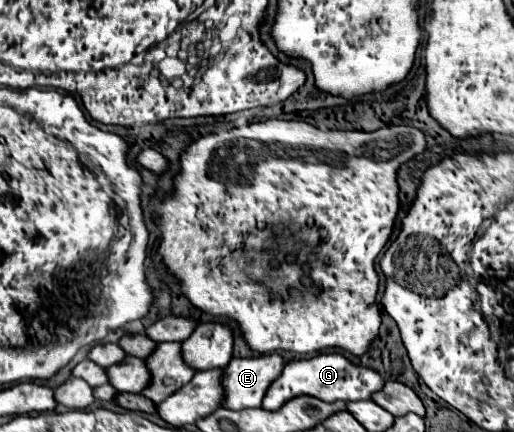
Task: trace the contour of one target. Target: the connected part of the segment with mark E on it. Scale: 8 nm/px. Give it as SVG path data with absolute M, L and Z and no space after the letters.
M276 352L252 356L252 358L232 358L226 366L226 398L224 404L230 410L256 408L270 384L282 374L284 358Z

